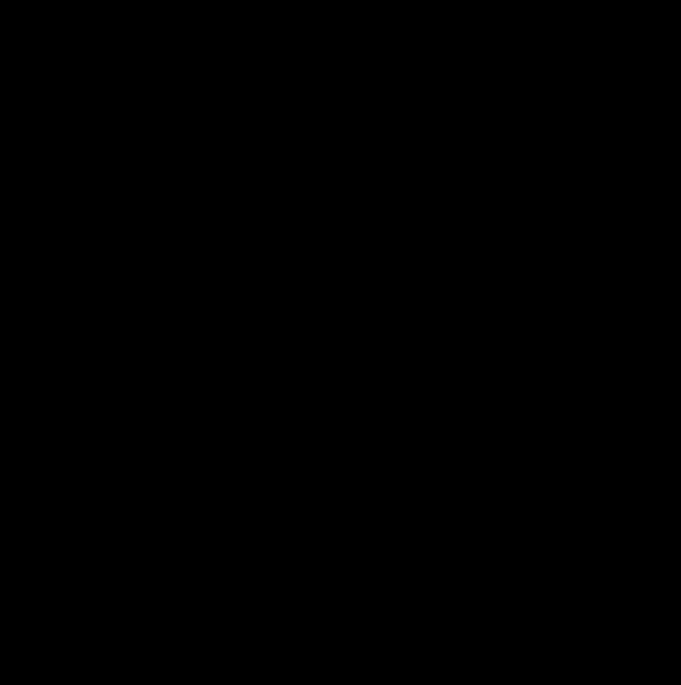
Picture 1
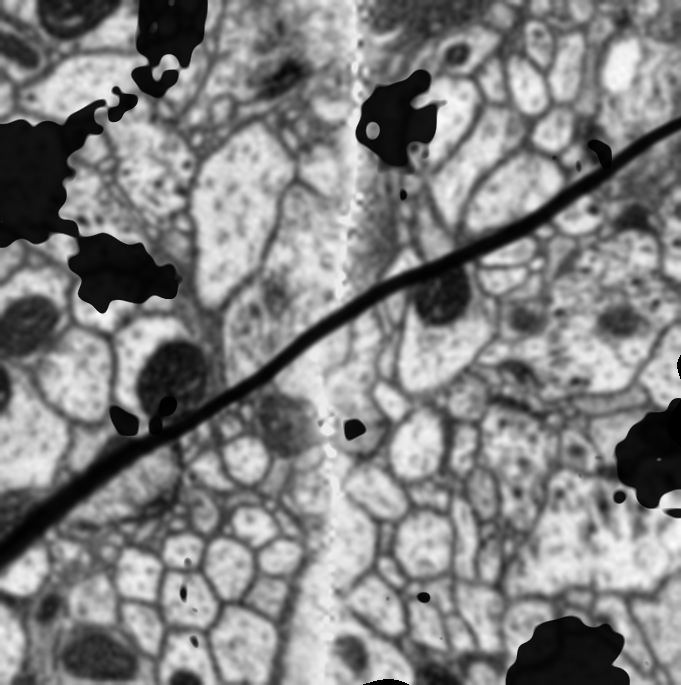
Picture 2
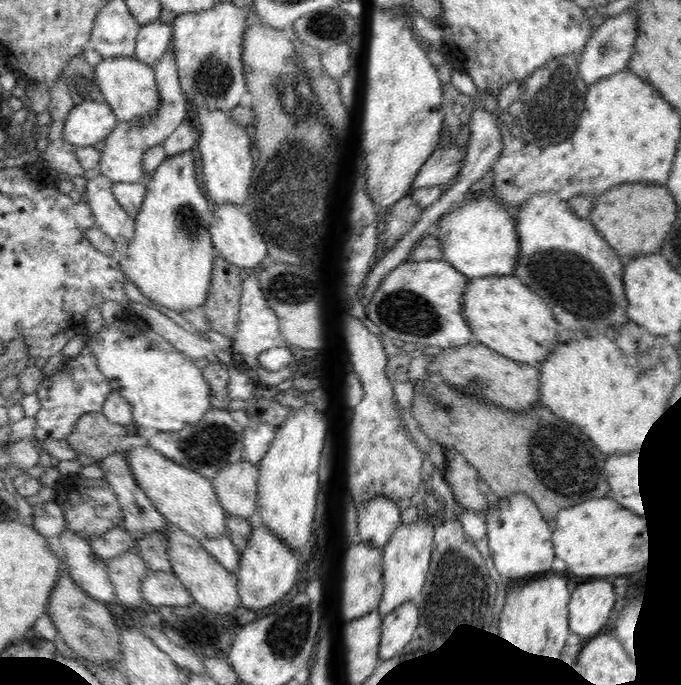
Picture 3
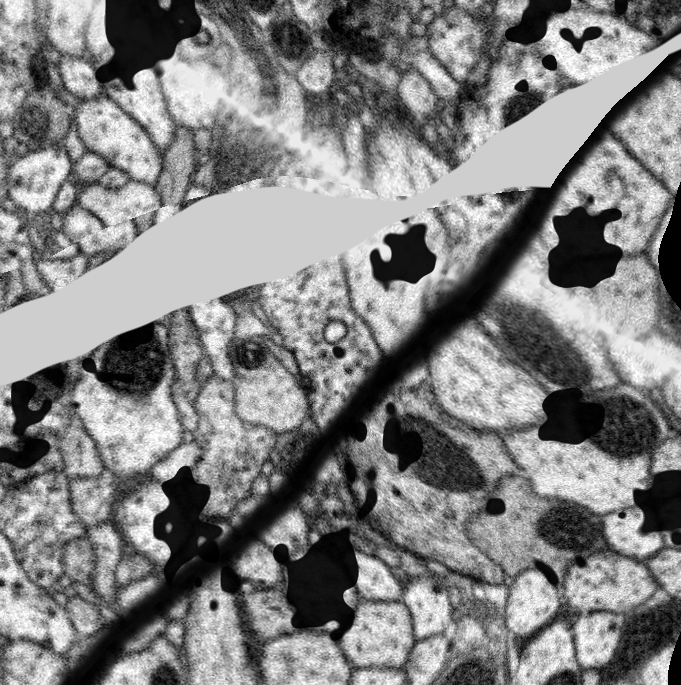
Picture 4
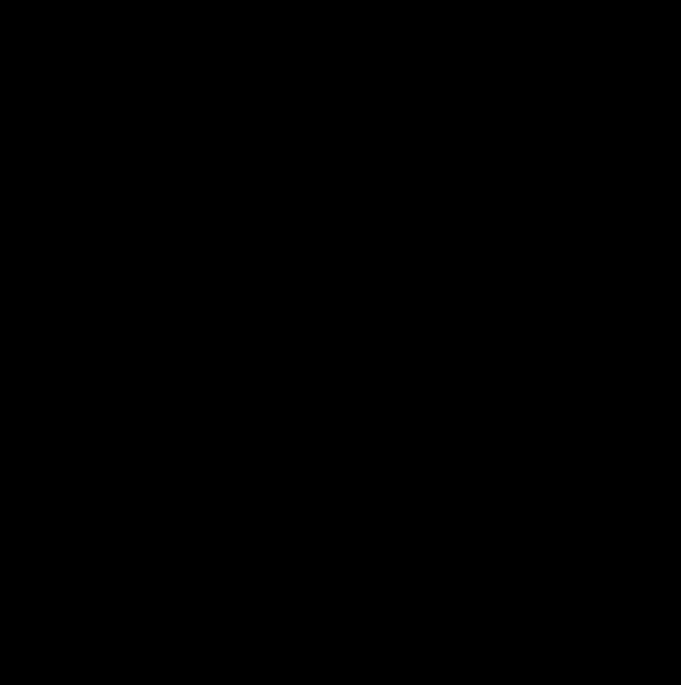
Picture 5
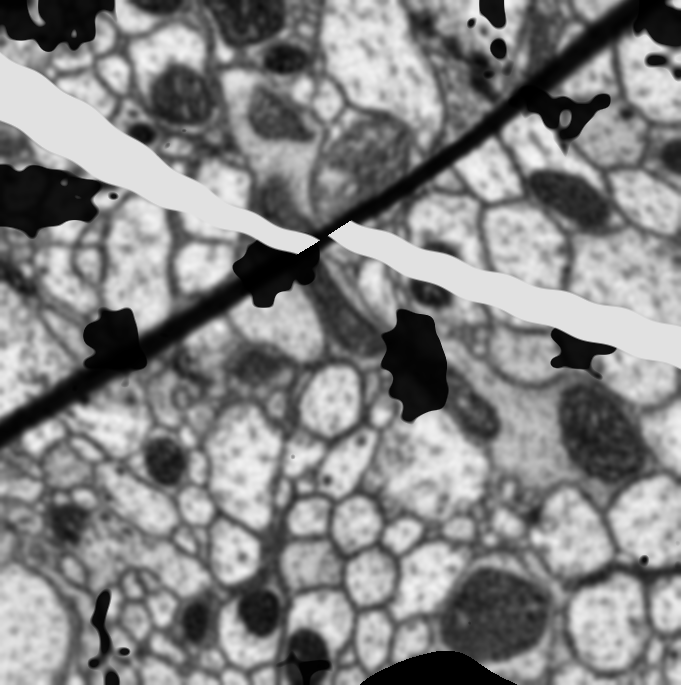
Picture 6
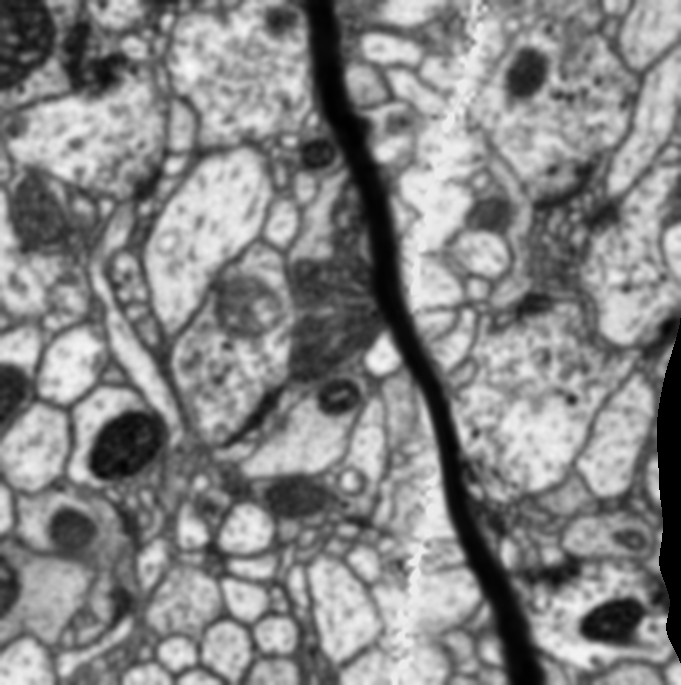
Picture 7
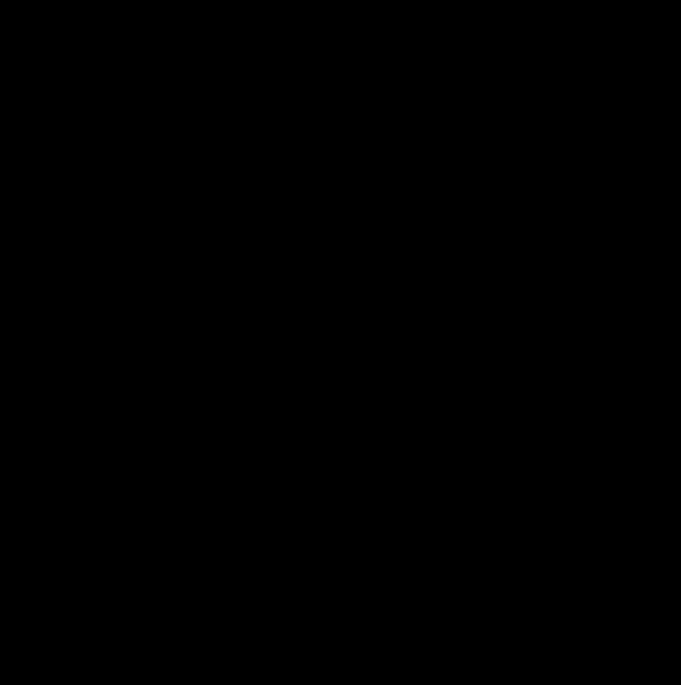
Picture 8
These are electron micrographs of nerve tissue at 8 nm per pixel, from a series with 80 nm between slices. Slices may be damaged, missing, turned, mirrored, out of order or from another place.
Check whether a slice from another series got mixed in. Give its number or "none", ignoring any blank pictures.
none

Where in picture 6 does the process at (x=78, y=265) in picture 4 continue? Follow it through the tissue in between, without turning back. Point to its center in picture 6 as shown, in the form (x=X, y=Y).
(x=52, y=263)

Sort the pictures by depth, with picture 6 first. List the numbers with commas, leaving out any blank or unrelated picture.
6, 3, 7, 2, 4

